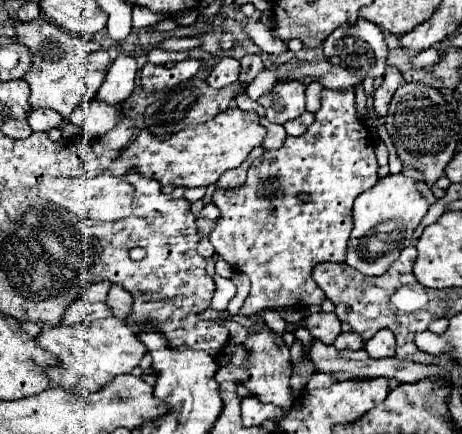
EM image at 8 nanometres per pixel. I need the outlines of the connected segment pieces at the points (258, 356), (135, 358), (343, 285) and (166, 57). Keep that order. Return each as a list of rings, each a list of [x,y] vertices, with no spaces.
[[[262,328],[260,332],[248,336],[248,340],[244,342],[246,350],[250,350],[250,358],[242,364],[242,366],[234,366],[234,364],[220,364],[216,370],[216,382],[222,384],[226,380],[232,382],[242,382],[248,386],[250,394],[256,396],[258,400],[268,400],[270,404],[284,408],[284,412],[288,414],[294,402],[294,392],[290,388],[290,352],[286,348],[286,344],[282,342],[282,338],[272,332],[270,328]]]
[[[110,316],[92,324],[76,326],[48,326],[40,324],[42,332],[36,336],[36,344],[58,358],[56,366],[44,366],[46,376],[60,388],[74,392],[76,396],[88,396],[100,390],[118,374],[130,374],[138,366],[140,358],[146,354],[146,346],[136,336],[136,330],[124,320]]]
[[[408,246],[400,254],[400,258],[390,266],[390,270],[382,276],[364,276],[346,263],[324,262],[318,264],[312,272],[316,284],[324,290],[328,300],[335,306],[335,314],[340,322],[348,322],[362,340],[370,340],[382,328],[390,328],[398,338],[398,358],[402,360],[416,360],[420,364],[434,364],[434,356],[420,352],[414,344],[414,334],[428,328],[428,324],[440,316],[446,316],[446,308],[442,308],[442,300],[446,294],[438,290],[424,288],[412,274],[412,264],[416,260],[416,248]]]
[[[150,50],[148,52],[148,62],[152,64],[168,64],[168,62],[180,62],[188,60],[188,52],[168,52],[168,50]]]

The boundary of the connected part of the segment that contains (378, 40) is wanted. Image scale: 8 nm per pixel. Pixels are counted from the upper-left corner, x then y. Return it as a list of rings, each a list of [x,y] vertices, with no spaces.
[[[358,18],[356,24],[344,24],[344,28],[336,28],[336,32],[332,32],[328,36],[328,40],[324,40],[322,44],[324,48],[324,56],[332,58],[332,64],[340,64],[344,68],[348,68],[350,72],[360,72],[360,76],[370,76],[370,78],[378,78],[384,76],[386,70],[386,56],[388,56],[388,46],[384,40],[384,34],[380,34],[380,28],[364,18]]]

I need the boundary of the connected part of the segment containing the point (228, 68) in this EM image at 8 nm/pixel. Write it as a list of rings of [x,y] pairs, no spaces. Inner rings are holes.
[[[220,58],[218,64],[212,68],[212,72],[208,74],[206,82],[212,88],[224,88],[236,82],[238,74],[240,74],[240,62],[236,58]]]

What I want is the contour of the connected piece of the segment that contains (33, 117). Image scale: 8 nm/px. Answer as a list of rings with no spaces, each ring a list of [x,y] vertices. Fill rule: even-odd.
[[[32,110],[28,124],[34,132],[48,132],[50,128],[58,128],[62,122],[62,116],[52,110]]]

